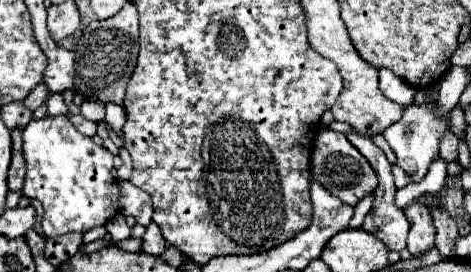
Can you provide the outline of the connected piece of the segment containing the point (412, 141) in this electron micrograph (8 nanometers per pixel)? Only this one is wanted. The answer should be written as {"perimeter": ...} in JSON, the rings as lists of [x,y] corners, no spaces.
{"perimeter":[[[433,87],[427,93],[433,99],[433,103],[419,105],[415,109],[405,109],[405,115],[401,117],[401,121],[397,121],[393,127],[387,127],[385,135],[383,135],[397,155],[397,165],[411,177],[413,183],[421,181],[427,175],[431,161],[439,157],[439,139],[447,131],[447,117],[441,119],[441,117],[435,115],[437,93],[439,93],[439,87]]]}

